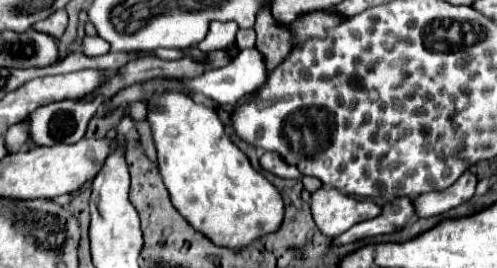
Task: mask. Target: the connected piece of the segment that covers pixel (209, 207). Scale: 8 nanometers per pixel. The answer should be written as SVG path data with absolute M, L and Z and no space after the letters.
M165 90L163 94L151 94L151 100L147 100L147 122L151 124L159 170L171 194L171 202L197 232L211 238L217 246L243 248L255 238L279 228L283 220L283 200L279 190L261 172L253 170L249 158L227 136L215 108L197 104L187 94Z

